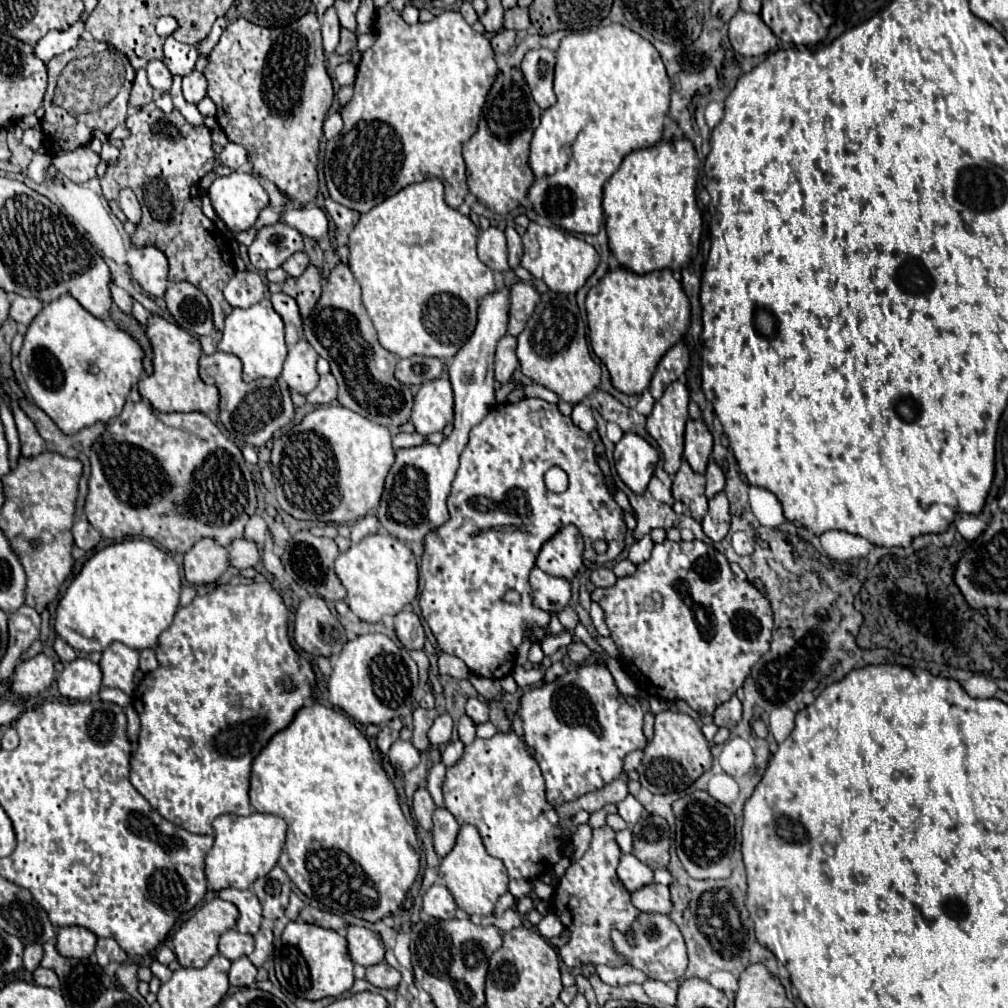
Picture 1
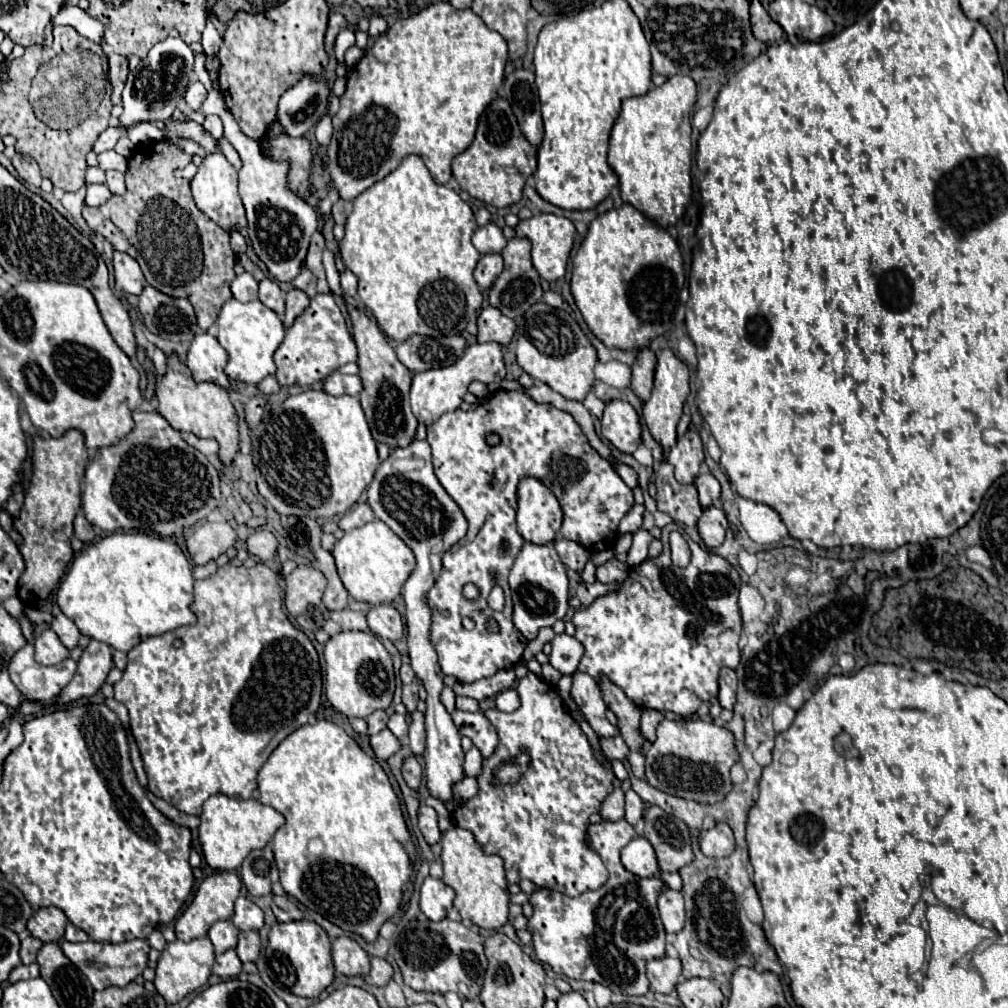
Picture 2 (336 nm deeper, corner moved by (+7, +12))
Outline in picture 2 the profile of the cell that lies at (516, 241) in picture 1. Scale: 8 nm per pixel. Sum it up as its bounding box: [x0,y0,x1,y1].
[474,253,502,291]

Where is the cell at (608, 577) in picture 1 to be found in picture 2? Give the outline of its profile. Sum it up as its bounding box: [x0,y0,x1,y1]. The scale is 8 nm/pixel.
[554,537,590,573]

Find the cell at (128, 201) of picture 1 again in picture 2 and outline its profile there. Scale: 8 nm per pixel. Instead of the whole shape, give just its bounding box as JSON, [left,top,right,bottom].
[106,171,126,195]

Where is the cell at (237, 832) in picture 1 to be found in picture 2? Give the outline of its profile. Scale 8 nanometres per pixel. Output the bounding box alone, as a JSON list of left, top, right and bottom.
[200,793,284,871]

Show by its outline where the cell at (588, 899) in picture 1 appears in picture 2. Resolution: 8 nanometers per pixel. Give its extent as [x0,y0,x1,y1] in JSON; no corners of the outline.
[528,821,668,995]

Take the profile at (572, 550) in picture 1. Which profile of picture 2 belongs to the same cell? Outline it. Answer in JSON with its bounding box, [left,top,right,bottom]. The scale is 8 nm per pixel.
[518,477,562,545]

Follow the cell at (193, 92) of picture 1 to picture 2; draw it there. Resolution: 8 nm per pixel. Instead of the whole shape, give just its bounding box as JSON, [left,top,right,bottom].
[184,81,206,111]

